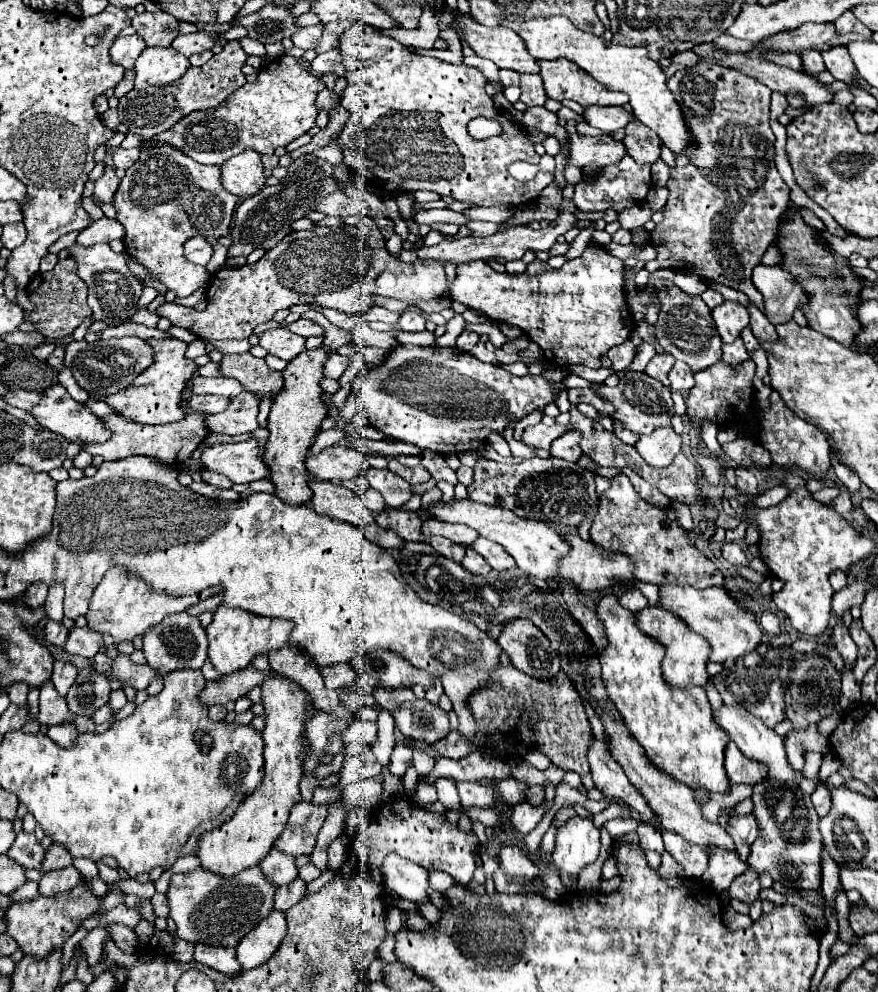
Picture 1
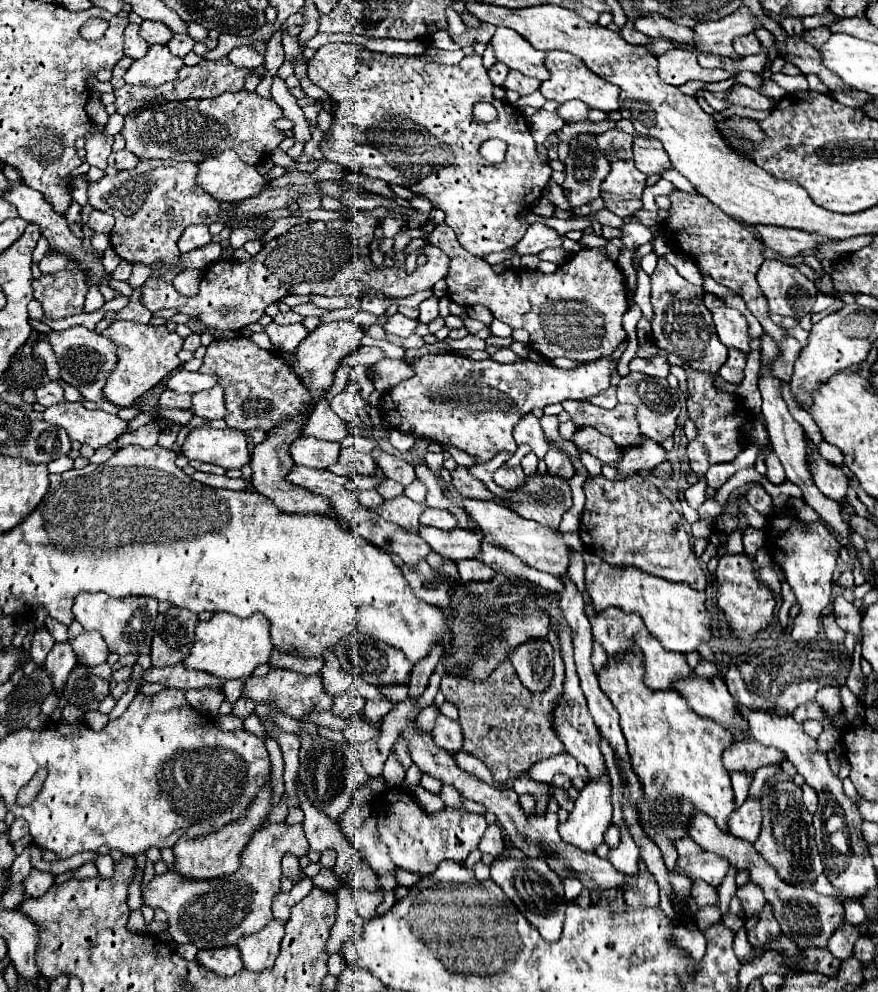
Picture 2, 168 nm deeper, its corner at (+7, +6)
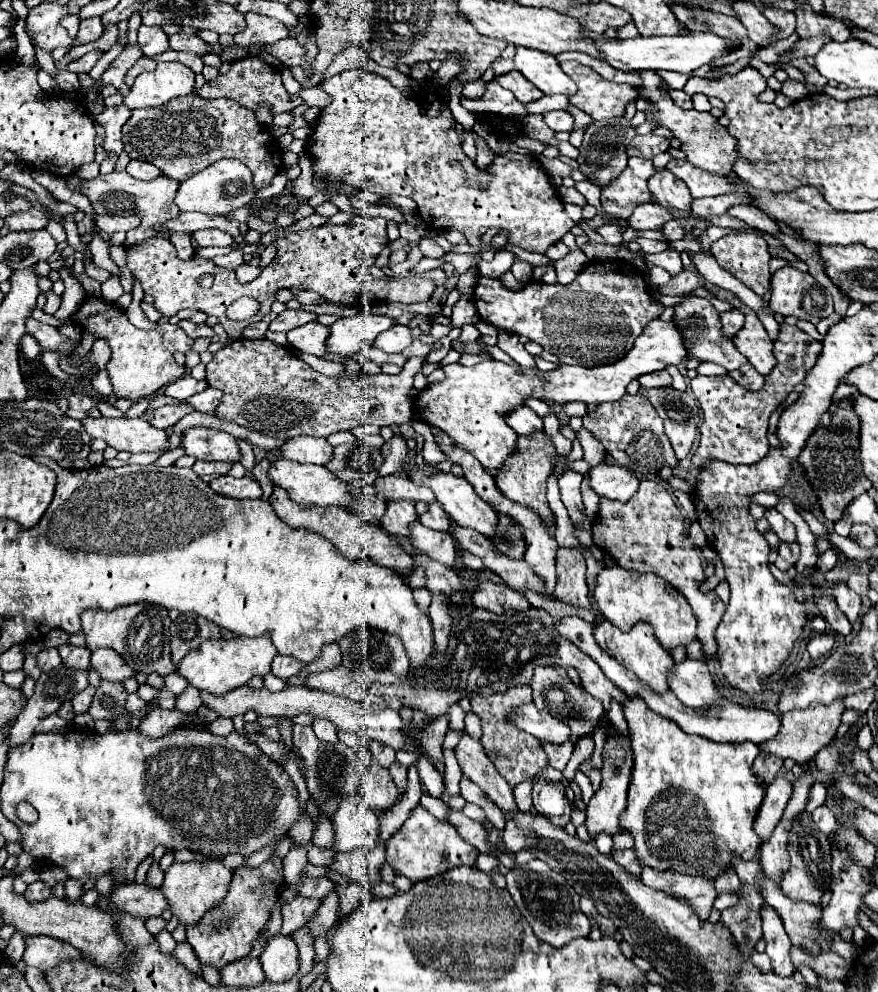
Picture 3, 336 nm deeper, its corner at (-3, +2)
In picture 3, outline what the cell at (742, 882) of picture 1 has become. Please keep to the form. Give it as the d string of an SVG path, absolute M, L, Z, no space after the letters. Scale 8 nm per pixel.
M763 904L761 906L761 920L763 920L763 940L767 942L765 952L771 958L773 972L777 976L791 976L793 970L795 970L793 964L791 964L791 958L789 958L791 940L781 926L779 914L771 906Z

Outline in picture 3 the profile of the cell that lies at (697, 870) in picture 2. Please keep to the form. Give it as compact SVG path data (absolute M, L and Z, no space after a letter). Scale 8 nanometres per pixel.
M645 866L641 872L641 882L645 882L647 886L655 890L663 890L665 894L687 898L695 906L697 916L701 920L709 918L711 906L717 898L715 882L703 874L681 874L675 870L659 872L659 870Z

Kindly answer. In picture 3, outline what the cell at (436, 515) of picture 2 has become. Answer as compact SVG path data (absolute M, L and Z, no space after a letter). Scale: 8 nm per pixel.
M433 502L429 506L429 510L425 514L419 516L419 522L431 530L439 530L439 532L449 532L453 522L449 518L449 514L445 514L445 510L441 508L439 502Z

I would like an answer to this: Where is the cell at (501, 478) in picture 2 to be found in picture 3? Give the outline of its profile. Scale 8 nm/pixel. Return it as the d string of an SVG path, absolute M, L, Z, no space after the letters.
M537 432L533 436L519 436L517 450L513 452L513 456L507 458L501 472L495 476L499 490L509 500L515 500L523 506L531 506L531 510L537 512L545 522L553 520L553 514L551 514L547 498L545 498L545 480L553 472L553 458L555 456L557 456L557 452L553 448L553 444L547 440L545 432Z

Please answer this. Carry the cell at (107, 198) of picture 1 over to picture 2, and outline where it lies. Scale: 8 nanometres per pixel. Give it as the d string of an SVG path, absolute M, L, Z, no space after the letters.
M97 132L85 140L85 150L87 150L87 162L97 168L107 168L107 156L111 154L113 146L113 136L107 136L103 132Z

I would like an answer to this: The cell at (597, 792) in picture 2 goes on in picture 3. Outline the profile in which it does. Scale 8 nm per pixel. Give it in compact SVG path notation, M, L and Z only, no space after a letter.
M615 746L615 748L605 750L605 754L603 754L603 768L601 768L603 780L601 780L601 790L597 790L593 794L593 798L589 800L589 804L585 808L585 816L587 816L585 826L587 826L591 838L595 838L601 832L605 832L609 836L621 834L619 816L621 816L621 812L627 806L629 774L631 774L631 768L633 768L633 766L629 766L629 750L623 750L623 756L621 756L621 750L623 750L623 746Z

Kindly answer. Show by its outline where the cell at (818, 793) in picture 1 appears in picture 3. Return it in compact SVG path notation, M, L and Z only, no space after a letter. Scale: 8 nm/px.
M823 804L823 806L819 806L819 808L815 808L813 810L813 822L819 826L819 830L823 832L823 834L831 834L833 830L835 830L835 814L831 812L831 808L827 806L827 804Z

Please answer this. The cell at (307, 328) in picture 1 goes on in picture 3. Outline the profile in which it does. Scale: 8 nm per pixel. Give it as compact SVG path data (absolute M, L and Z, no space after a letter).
M285 310L277 316L277 320L273 320L269 324L269 330L275 330L275 332L287 332L287 330L293 330L297 326L303 326L311 320L315 320L317 316L311 314L311 312L305 312L305 310Z

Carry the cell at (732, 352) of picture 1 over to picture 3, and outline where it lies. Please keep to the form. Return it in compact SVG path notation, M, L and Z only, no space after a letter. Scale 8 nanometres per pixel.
M743 364L739 370L729 372L729 376L749 392L761 390L761 386L763 386L763 376L757 374L757 370L753 370L753 366L749 366L749 364Z

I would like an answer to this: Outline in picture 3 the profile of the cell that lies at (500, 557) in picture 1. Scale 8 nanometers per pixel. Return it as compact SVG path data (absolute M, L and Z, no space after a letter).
M419 520L413 522L413 526L409 526L409 530L411 530L409 540L419 552L429 554L431 558L443 562L445 566L455 566L457 564L459 546L457 546L455 538L449 532L429 530Z

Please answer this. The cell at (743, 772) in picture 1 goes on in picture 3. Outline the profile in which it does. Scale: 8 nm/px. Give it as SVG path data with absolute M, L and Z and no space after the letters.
M839 698L837 702L829 704L829 706L821 706L821 704L813 704L805 710L791 710L787 714L783 714L781 726L785 726L785 732L779 732L773 740L761 742L759 744L759 752L761 754L775 754L785 758L795 760L795 764L805 764L813 758L813 754L817 750L821 750L821 746L827 746L833 738L835 738L835 730L841 722L841 714L843 714L845 706L843 706L843 698Z

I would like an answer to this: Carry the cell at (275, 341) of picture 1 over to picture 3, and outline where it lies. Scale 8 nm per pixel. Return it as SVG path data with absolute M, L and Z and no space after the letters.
M309 322L305 326L299 326L287 332L287 340L295 350L313 354L313 356L325 356L327 336L329 336L329 328L321 326L319 322Z

